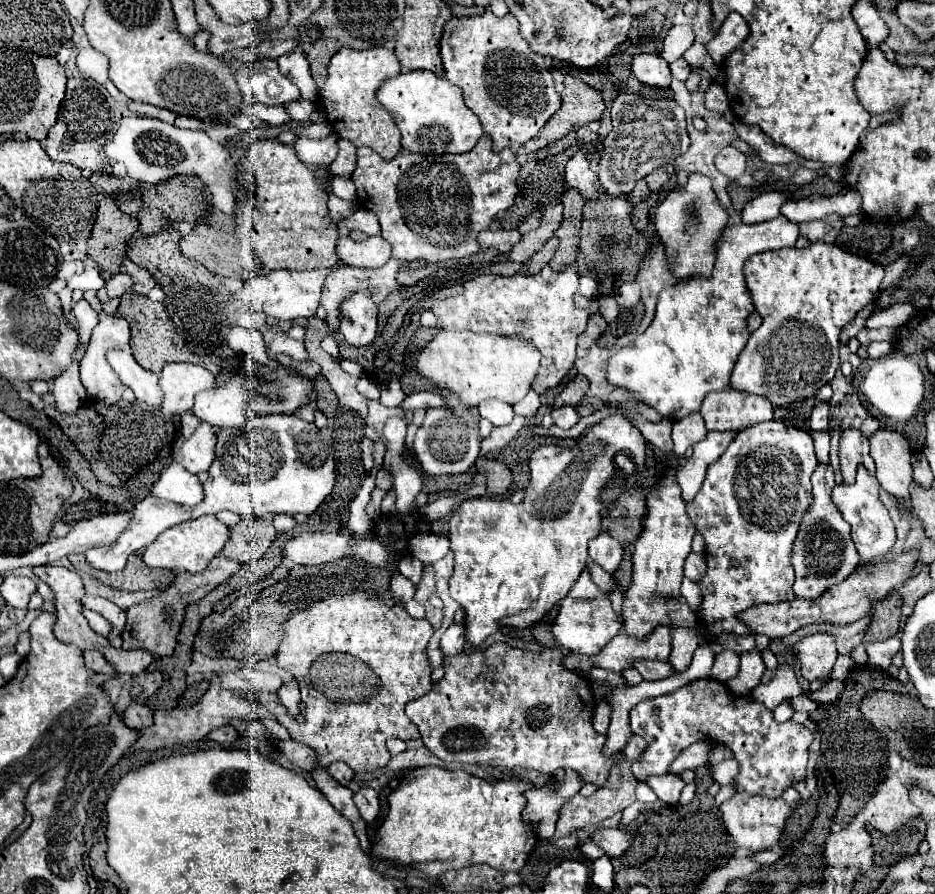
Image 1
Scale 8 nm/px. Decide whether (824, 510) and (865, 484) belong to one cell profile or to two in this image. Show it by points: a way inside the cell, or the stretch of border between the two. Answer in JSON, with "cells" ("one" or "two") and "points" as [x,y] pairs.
{"cells":"two","points":[[838,485],[832,489],[831,500],[839,509],[839,512],[841,512],[842,517],[850,524],[851,538],[857,547],[857,552],[862,561]]}

